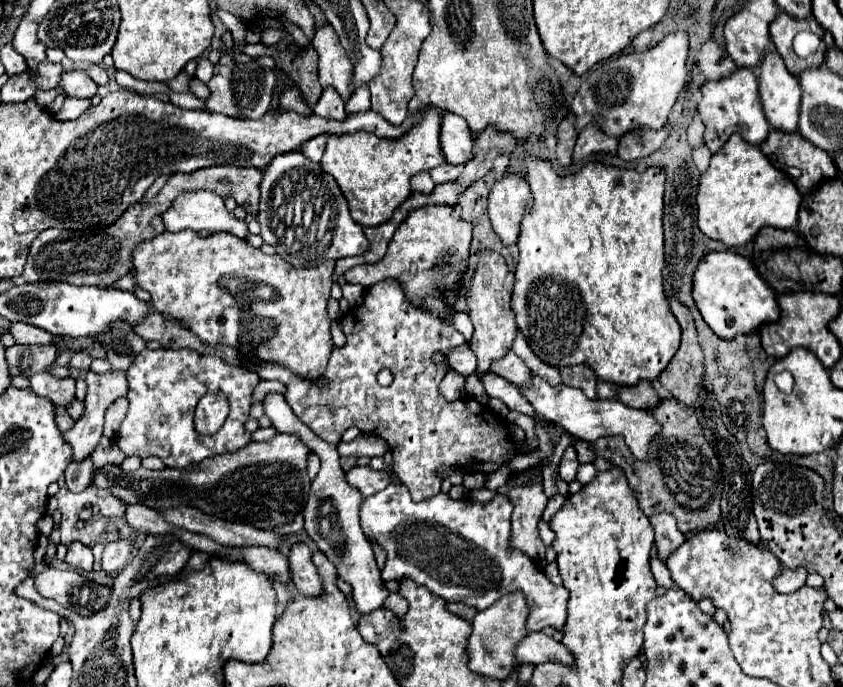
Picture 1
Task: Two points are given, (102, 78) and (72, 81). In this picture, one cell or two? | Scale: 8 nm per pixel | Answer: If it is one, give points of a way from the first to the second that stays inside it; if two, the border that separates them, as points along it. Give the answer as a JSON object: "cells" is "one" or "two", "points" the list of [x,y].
{"cells":"two","points":[[72,70],[81,69],[85,71],[98,84],[98,87]]}

